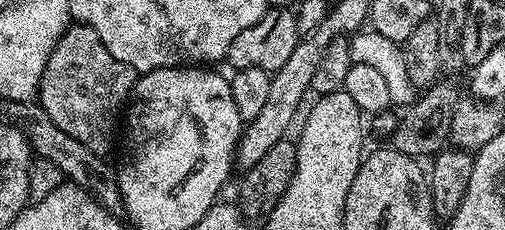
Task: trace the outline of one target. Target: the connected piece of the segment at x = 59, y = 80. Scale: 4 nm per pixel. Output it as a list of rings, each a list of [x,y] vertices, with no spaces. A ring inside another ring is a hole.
[[[76,22],[64,33],[64,37],[52,51],[44,77],[40,80],[38,103],[44,107],[46,114],[50,114],[50,118],[54,118],[58,130],[66,130],[66,134],[70,134],[70,138],[78,138],[78,142],[97,146],[96,144],[104,144],[111,138],[112,131],[116,128],[116,119],[119,116],[121,119],[137,79],[137,73],[118,62],[118,58],[114,58],[114,54],[106,50],[102,38],[98,38],[98,34],[94,34],[90,26]]]

